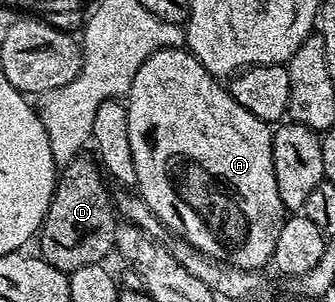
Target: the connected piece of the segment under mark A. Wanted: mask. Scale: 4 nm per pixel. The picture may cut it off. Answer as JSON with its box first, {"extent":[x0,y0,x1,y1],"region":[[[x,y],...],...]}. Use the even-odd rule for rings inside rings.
{"extent":[126,46,286,271],"region":[[[167,46],[154,52],[154,56],[150,56],[150,60],[146,60],[142,68],[138,68],[138,73],[134,75],[126,95],[126,105],[130,124],[130,150],[134,152],[135,189],[140,197],[146,200],[146,204],[150,204],[154,216],[158,216],[165,231],[171,232],[175,237],[184,238],[196,251],[216,262],[225,262],[228,266],[237,266],[243,270],[263,271],[263,266],[272,262],[272,253],[278,244],[278,232],[282,232],[282,224],[286,217],[282,196],[278,196],[278,180],[274,180],[273,127],[269,123],[258,120],[254,112],[242,108],[242,104],[234,100],[234,96],[221,79],[211,74],[192,55],[191,50],[179,46]]]}

